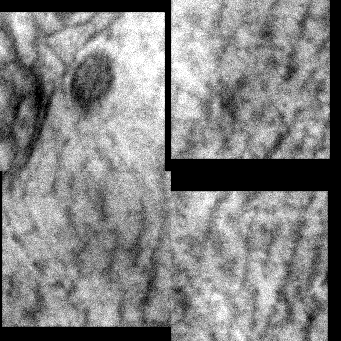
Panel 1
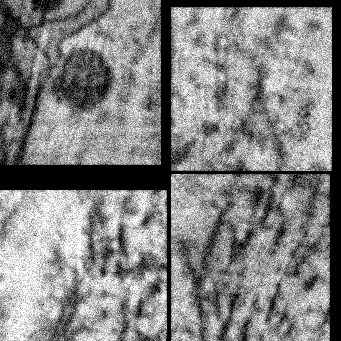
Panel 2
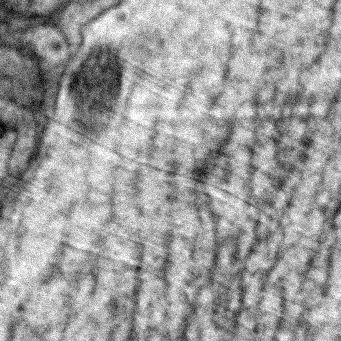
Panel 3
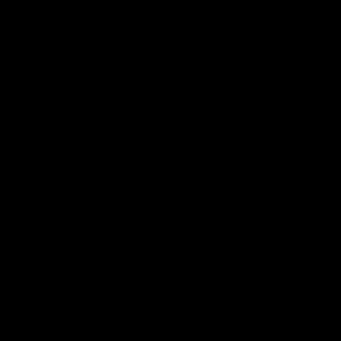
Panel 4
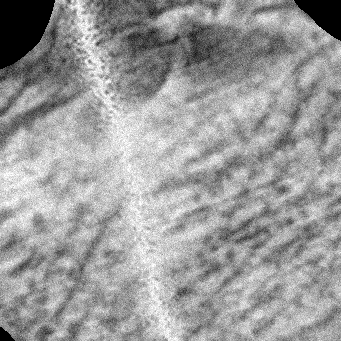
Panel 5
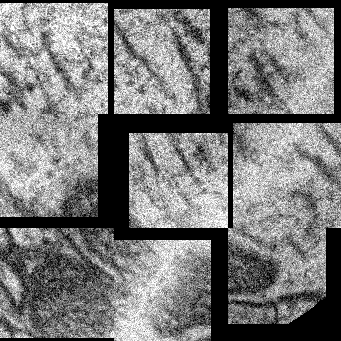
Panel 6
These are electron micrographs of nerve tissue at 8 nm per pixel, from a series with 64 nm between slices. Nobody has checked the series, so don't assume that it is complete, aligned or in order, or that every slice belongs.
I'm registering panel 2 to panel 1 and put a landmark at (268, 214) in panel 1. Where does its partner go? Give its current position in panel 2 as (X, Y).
(282, 193)

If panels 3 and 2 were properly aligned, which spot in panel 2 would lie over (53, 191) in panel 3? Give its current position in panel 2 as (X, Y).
(192, 38)

